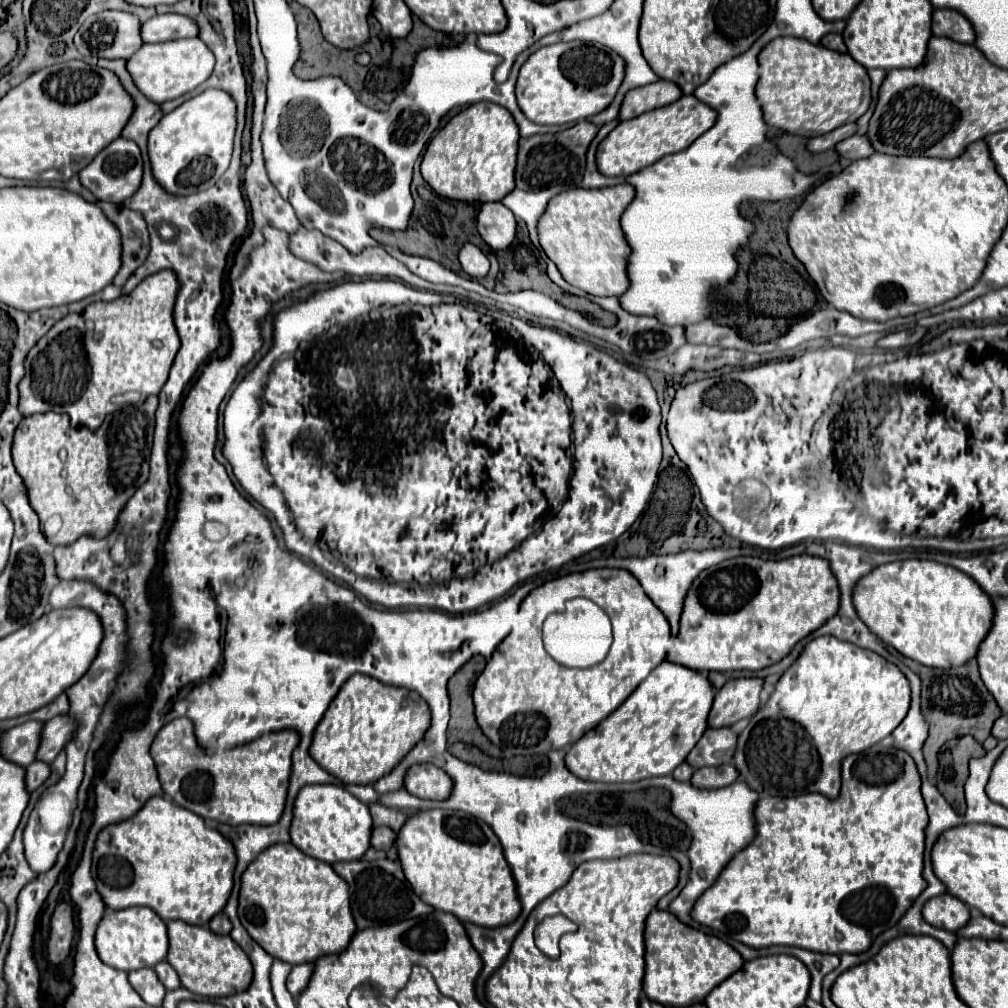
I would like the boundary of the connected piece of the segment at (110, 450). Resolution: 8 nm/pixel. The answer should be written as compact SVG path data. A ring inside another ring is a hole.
M149 396L141 406L119 408L115 414L109 414L105 418L105 422L99 426L97 432L91 432L89 428L71 428L69 416L57 412L33 414L21 420L13 440L15 468L21 474L23 482L27 484L29 502L37 512L40 525L54 515L61 516L62 525L56 535L60 534L61 540L69 540L63 544L71 544L83 534L105 538L117 528L117 518L125 508L125 502L129 502L129 498L137 492L137 488L145 484L149 478L149 454L153 446L153 422L157 404L159 398Z

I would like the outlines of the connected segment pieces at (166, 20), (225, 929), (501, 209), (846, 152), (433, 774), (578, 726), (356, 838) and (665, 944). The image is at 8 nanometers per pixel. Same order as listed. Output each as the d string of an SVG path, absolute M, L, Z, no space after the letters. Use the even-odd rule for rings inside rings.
M159 14L141 26L141 36L145 42L167 42L199 36L199 30L197 24L183 14Z
M219 914L217 918L213 918L213 922L209 922L209 928L217 934L229 934L231 932L231 920L227 918L227 914Z
M501 202L483 204L477 216L477 230L491 250L505 250L515 238L517 220Z
M851 136L851 138L847 138L847 140L843 140L843 142L839 142L837 146L835 146L835 150L843 156L843 158L847 158L847 160L859 160L859 158L865 158L865 156L871 156L875 150L873 150L873 146L869 146L869 142L867 142L867 138L865 136Z
M417 764L411 766L405 776L405 790L425 800L447 800L453 792L453 780L433 764Z
M599 568L599 570L585 570L585 572L575 572L575 574L567 574L567 576L563 576L563 578L557 578L557 580L551 580L551 582L545 582L545 584L541 584L539 588L535 588L535 590L531 590L529 592L529 596L521 602L521 608L519 608L519 622L517 622L517 626L511 630L511 634L497 646L497 650L495 650L495 654L491 656L491 660L487 662L487 666L485 666L485 670L481 672L481 676L477 678L477 682L475 682L475 690L473 690L473 700L475 700L475 716L477 716L477 722L479 722L479 726L481 726L481 730L487 734L487 738L491 740L491 742L505 742L503 746L503 752L511 758L511 756L529 756L529 750L531 750L531 754L539 754L541 750L543 750L543 754L547 754L549 750L561 750L561 748L567 748L569 746L569 742L573 744L573 742L577 742L583 734L587 734L587 730L593 730L601 720L605 720L611 712L615 712L629 696L631 696L631 692L649 676L649 672L653 670L653 668L657 668L663 660L665 660L665 650L669 648L673 644L673 636L671 636L671 626L669 626L669 622L667 622L667 618L665 618L665 614L661 614L661 610L657 610L657 606L653 606L653 600L641 590L641 584L633 578L633 574L627 574L627 570L621 570L621 568ZM577 596L583 596L583 598L589 598L589 600L593 600L597 606L601 606L603 610L605 610L605 614L611 618L611 624L613 624L613 646L611 646L611 650L609 650L609 654L607 654L607 658L601 662L601 664L597 664L597 666L591 666L591 668L583 668L583 670L579 670L579 668L567 668L567 666L561 666L561 664L557 664L547 652L545 652L545 648L543 648L543 642L541 642L541 624L543 624L543 620L549 616L549 614L555 614L555 612L561 612L563 610L563 604L567 602L567 600L571 600L571 598L577 598Z
M311 784L299 792L293 810L291 842L307 856L327 864L359 860L371 848L371 834L373 818L369 806L349 794L343 786Z
M653 910L645 928L645 980L643 992L663 1006L691 1006L703 1002L707 994L741 970L741 954L717 936L683 924L669 910Z

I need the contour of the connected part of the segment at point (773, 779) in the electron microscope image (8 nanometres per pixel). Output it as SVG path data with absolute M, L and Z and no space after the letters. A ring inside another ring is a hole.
M821 636L811 640L803 654L797 658L797 662L781 676L781 680L777 682L775 694L761 706L761 710L751 718L749 726L739 734L737 740L737 752L735 752L735 766L741 772L741 776L745 778L745 782L759 792L761 796L799 796L803 792L821 792L827 798L837 798L839 790L841 790L841 762L845 756L853 754L853 752L863 752L867 748L871 748L873 744L877 744L879 740L883 740L885 736L889 736L907 716L911 706L911 686L909 680L905 678L905 674L889 660L885 660L883 656L879 656L873 650L865 650L865 648L857 648L851 642L841 642L833 636Z

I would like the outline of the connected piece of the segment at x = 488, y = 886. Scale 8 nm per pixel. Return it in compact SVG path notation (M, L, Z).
M429 810L419 816L411 816L397 834L399 858L403 872L411 882L415 894L431 904L435 910L451 912L461 922L473 922L483 928L497 928L511 924L521 914L521 902L517 896L517 884L513 880L511 868L503 856L503 848L495 832L479 818L457 812L457 810Z

